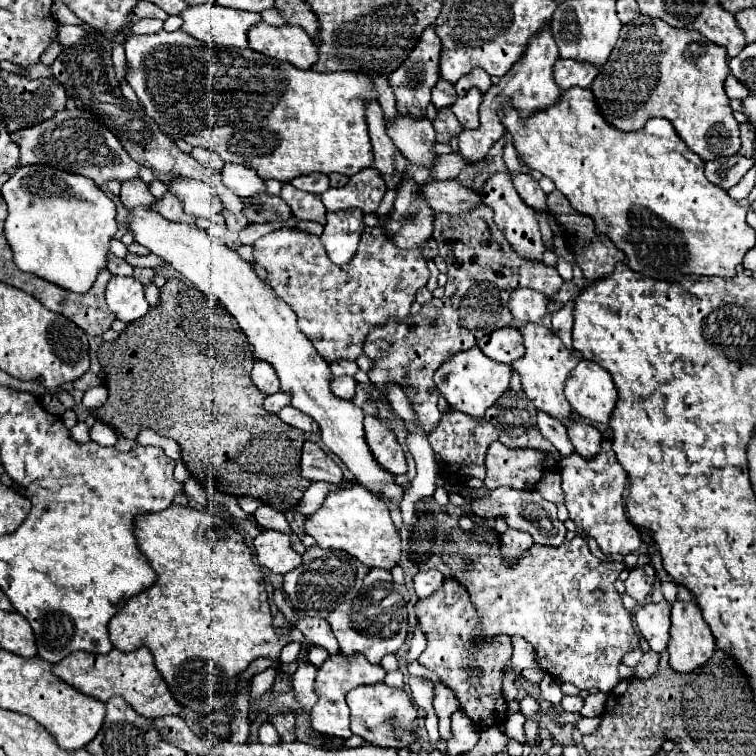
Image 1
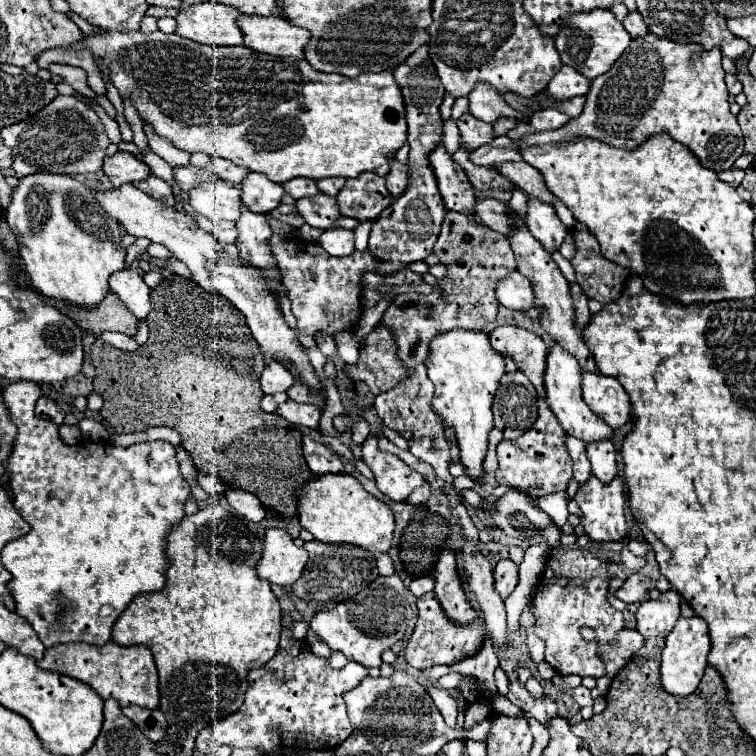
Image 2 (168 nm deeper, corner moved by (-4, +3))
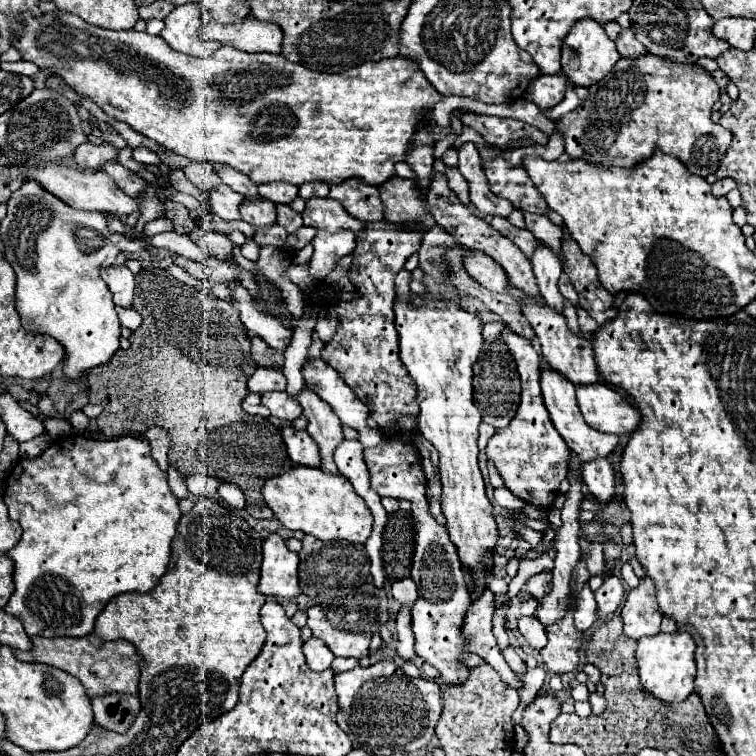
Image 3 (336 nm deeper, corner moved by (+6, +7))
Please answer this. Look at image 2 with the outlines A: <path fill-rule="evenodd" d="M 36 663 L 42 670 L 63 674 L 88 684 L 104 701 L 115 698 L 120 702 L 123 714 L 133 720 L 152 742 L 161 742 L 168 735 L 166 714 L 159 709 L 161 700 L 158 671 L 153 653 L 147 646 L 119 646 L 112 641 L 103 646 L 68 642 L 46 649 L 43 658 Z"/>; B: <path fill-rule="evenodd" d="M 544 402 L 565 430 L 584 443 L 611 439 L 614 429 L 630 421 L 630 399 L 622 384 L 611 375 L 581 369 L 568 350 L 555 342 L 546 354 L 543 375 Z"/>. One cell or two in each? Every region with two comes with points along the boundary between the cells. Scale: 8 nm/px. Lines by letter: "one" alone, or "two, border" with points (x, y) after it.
A: two, border (122, 707), (134, 704), (158, 709)
B: two, border (582, 369), (580, 372), (581, 396), (584, 403), (613, 429)

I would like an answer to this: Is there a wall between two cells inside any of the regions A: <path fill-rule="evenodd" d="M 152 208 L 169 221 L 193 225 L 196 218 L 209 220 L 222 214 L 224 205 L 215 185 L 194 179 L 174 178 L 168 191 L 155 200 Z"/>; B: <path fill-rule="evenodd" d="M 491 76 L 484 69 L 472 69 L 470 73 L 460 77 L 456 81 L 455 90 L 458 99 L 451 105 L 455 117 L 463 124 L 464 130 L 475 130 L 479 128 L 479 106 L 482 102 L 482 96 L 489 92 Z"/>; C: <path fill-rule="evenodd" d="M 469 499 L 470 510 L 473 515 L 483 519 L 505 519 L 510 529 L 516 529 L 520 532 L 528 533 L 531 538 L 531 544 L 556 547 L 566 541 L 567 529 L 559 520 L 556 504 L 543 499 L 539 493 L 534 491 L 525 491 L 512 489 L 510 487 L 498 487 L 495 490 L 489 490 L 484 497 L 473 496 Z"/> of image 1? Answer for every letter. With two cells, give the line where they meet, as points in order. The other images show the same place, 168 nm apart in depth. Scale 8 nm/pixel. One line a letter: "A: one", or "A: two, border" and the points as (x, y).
A: two, border (168, 191), (180, 201), (183, 209), (188, 214), (196, 217)
B: two, border (482, 95), (473, 87), (458, 97)
C: one

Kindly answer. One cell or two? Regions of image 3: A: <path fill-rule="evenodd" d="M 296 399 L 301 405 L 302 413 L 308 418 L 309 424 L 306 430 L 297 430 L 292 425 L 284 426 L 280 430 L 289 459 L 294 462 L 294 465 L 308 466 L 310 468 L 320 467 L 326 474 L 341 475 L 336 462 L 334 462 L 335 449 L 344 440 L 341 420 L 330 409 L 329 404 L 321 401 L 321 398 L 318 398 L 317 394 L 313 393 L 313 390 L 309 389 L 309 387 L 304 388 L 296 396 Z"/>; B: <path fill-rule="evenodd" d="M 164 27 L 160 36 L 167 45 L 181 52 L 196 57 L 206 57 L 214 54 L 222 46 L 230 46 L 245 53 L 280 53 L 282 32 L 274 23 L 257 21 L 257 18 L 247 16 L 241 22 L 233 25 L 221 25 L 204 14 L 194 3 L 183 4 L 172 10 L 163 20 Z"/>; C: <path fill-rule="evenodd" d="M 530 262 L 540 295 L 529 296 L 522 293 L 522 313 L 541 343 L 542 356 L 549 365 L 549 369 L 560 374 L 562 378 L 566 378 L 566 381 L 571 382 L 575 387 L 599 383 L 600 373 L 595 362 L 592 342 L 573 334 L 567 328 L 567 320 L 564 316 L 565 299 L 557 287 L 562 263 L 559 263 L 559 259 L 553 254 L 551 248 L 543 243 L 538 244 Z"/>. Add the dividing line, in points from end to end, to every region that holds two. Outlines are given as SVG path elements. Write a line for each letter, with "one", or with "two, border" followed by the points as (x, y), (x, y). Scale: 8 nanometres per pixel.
A: two, border (306, 428), (306, 431), (317, 444), (320, 466)
B: two, border (211, 18), (197, 31), (197, 35), (203, 40), (214, 40), (220, 45)
C: two, border (540, 294), (546, 305), (563, 315)

